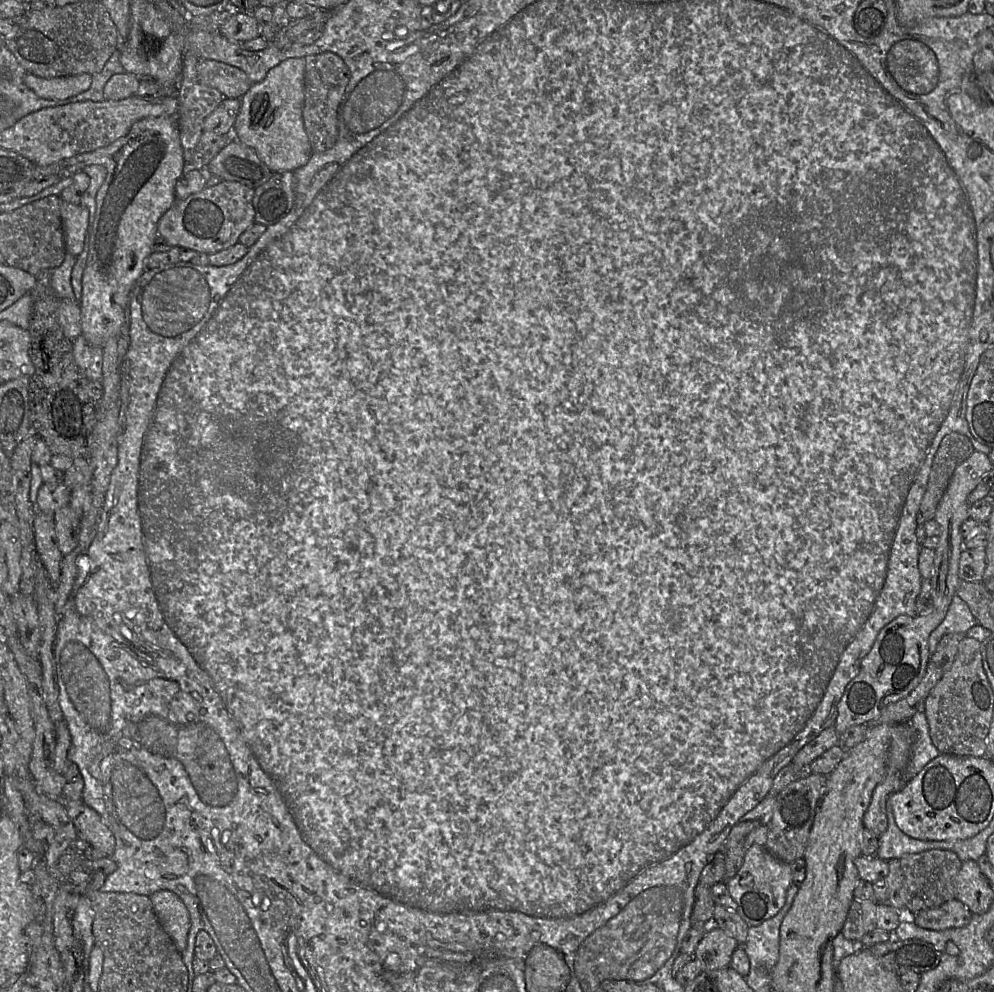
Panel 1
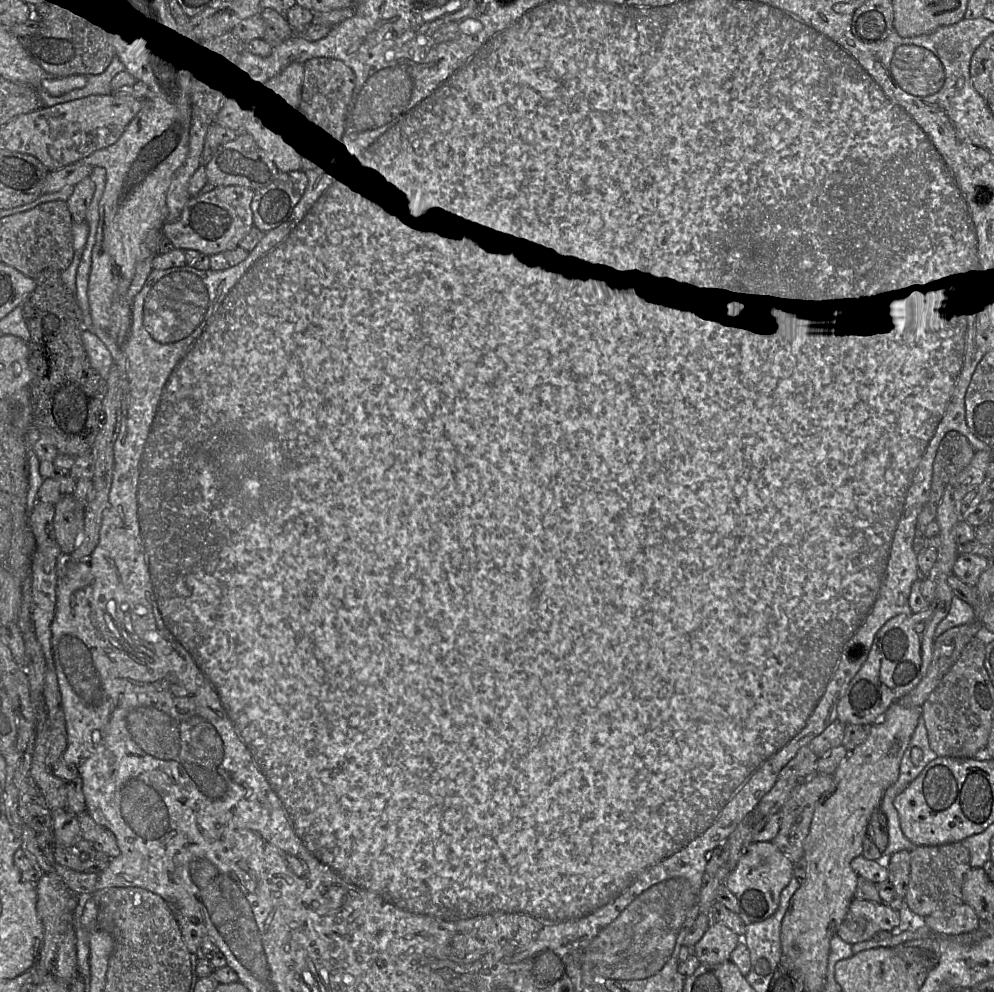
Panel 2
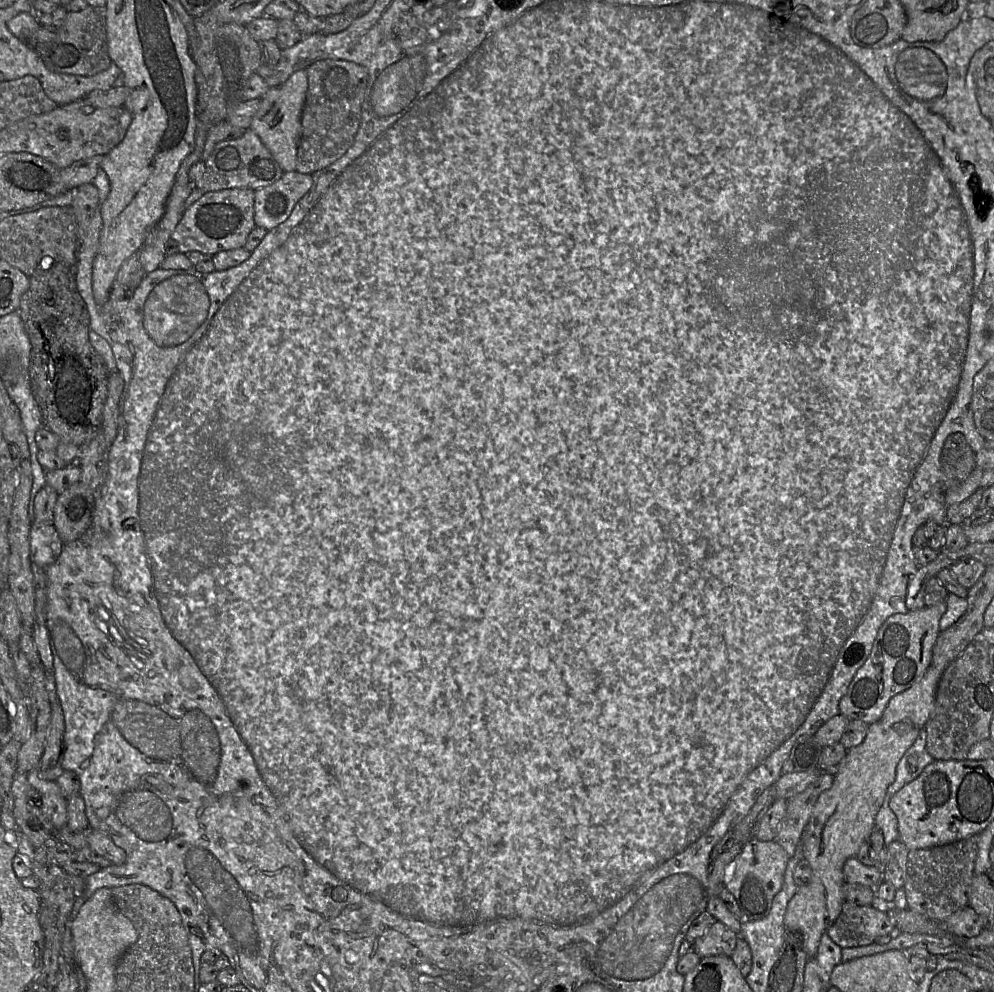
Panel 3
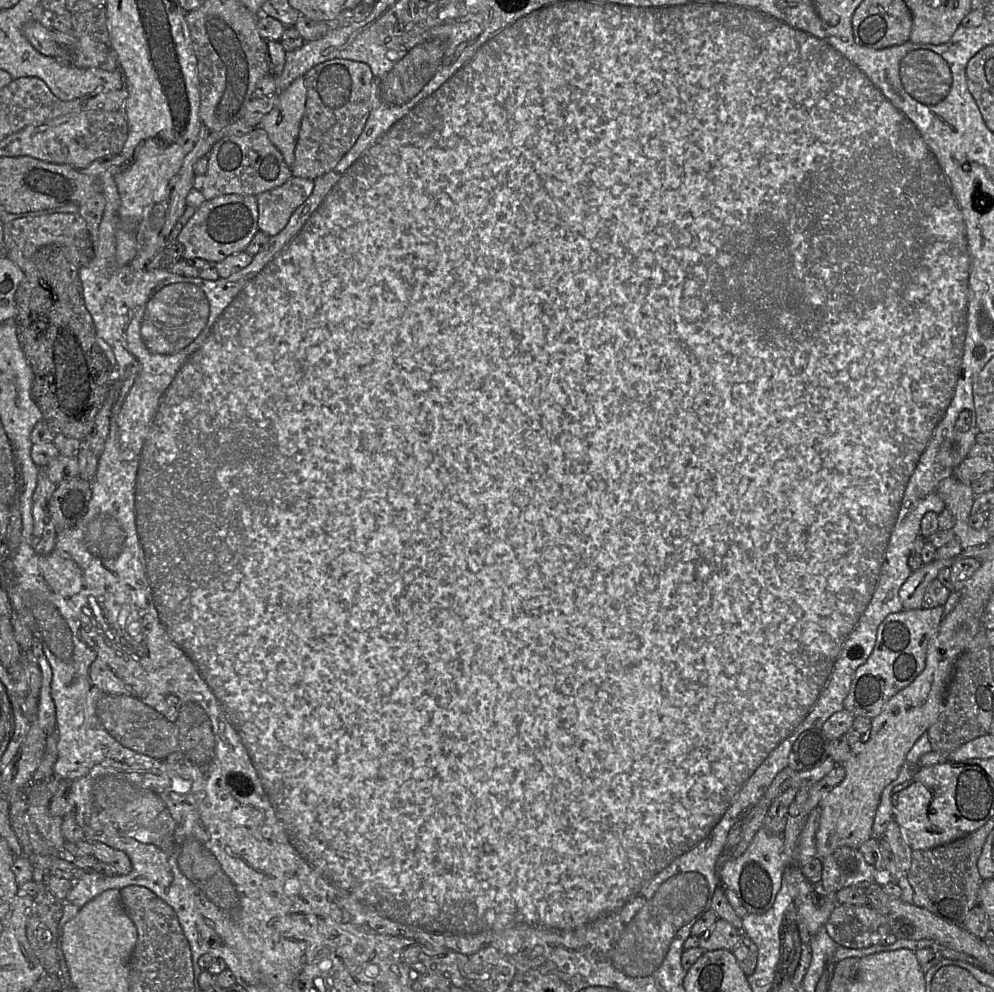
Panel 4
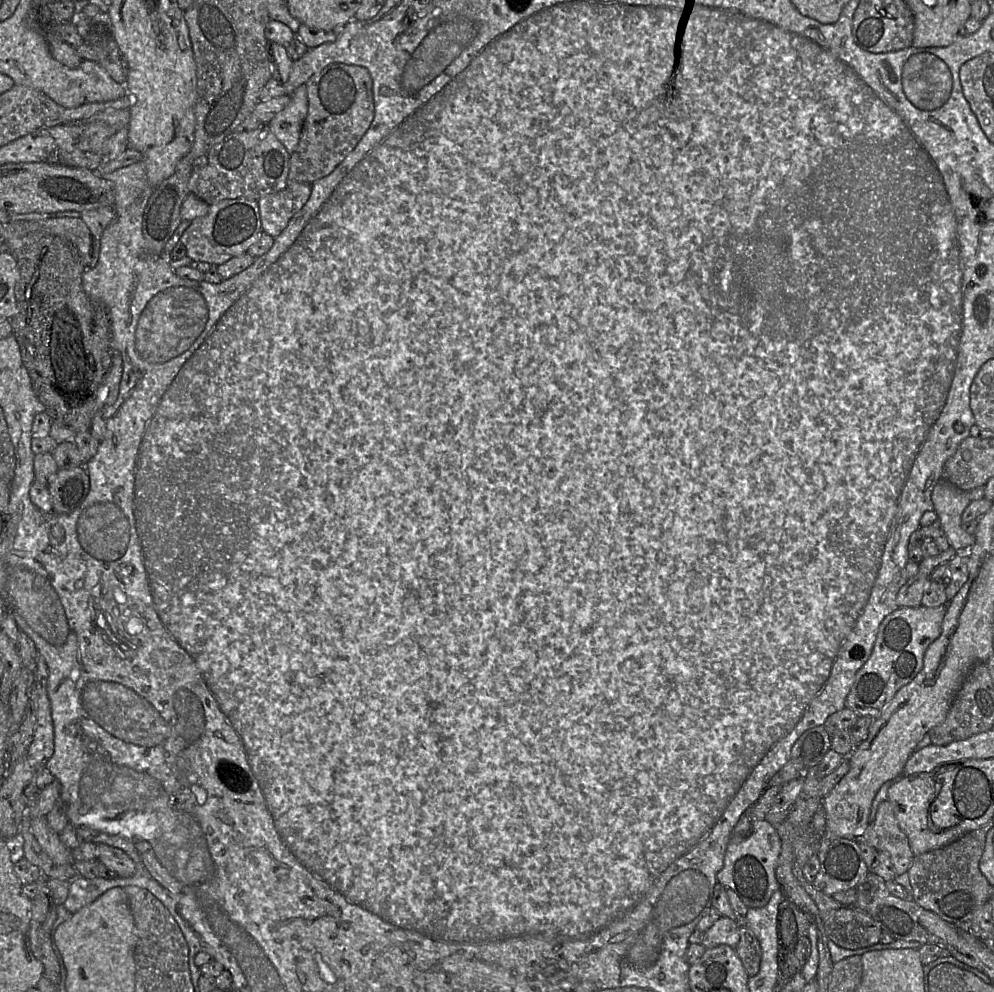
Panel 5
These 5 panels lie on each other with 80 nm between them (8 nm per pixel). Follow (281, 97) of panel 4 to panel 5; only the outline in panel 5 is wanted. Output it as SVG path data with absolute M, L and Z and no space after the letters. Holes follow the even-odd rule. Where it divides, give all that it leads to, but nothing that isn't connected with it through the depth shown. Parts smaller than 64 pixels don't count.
M303 84L290 94L290 102L287 107L277 113L268 123L273 134L289 154L292 154L297 148L307 108L306 85Z

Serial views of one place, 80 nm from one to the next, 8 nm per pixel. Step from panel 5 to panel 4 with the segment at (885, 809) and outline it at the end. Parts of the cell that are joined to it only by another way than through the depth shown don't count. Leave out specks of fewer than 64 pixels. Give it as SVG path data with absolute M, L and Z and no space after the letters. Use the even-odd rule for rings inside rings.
M895 820L890 821L880 840L884 840L890 851L892 859L890 862L890 872L886 881L897 883L902 877L906 877L911 867L912 851L903 837L899 825Z

